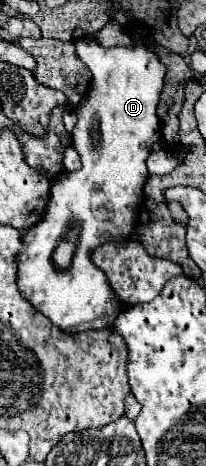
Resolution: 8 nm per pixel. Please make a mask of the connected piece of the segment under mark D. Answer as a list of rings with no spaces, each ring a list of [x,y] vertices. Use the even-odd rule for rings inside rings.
[[[136,34],[132,38],[138,44],[134,48],[102,48],[90,38],[74,42],[78,60],[92,72],[92,86],[76,108],[78,122],[72,132],[72,144],[80,154],[82,166],[76,172],[64,172],[52,182],[44,218],[22,232],[18,290],[64,332],[80,332],[86,324],[108,328],[122,312],[122,302],[90,256],[102,244],[130,240],[148,178],[146,158],[152,152],[154,140],[160,140],[156,108],[166,74],[166,66],[144,44],[144,38]],[[68,236],[74,236],[76,250],[70,266],[58,268],[52,254]]]

